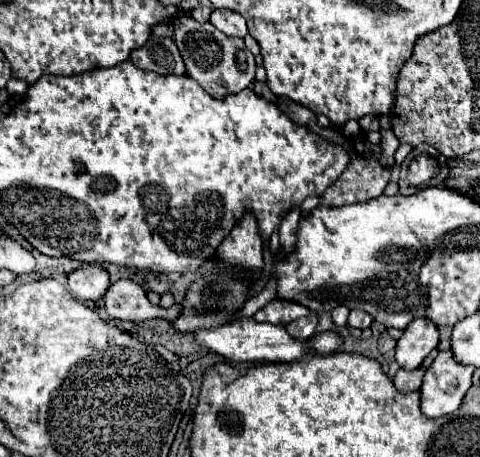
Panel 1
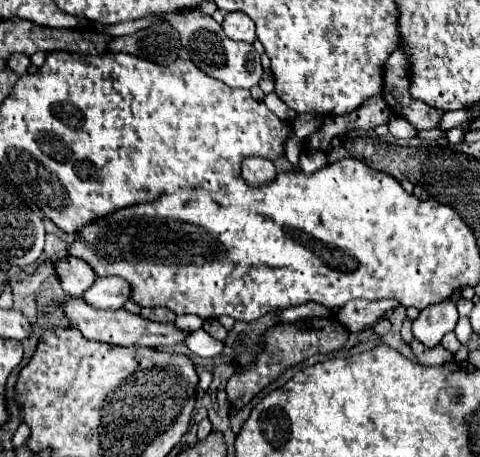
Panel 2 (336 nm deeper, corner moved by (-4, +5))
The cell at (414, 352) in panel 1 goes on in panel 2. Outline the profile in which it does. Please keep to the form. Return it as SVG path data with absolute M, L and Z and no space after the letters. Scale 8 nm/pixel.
M442 301L436 305L428 305L420 311L418 319L414 321L414 337L422 341L426 347L434 347L440 339L454 331L458 321L458 311L454 301Z

